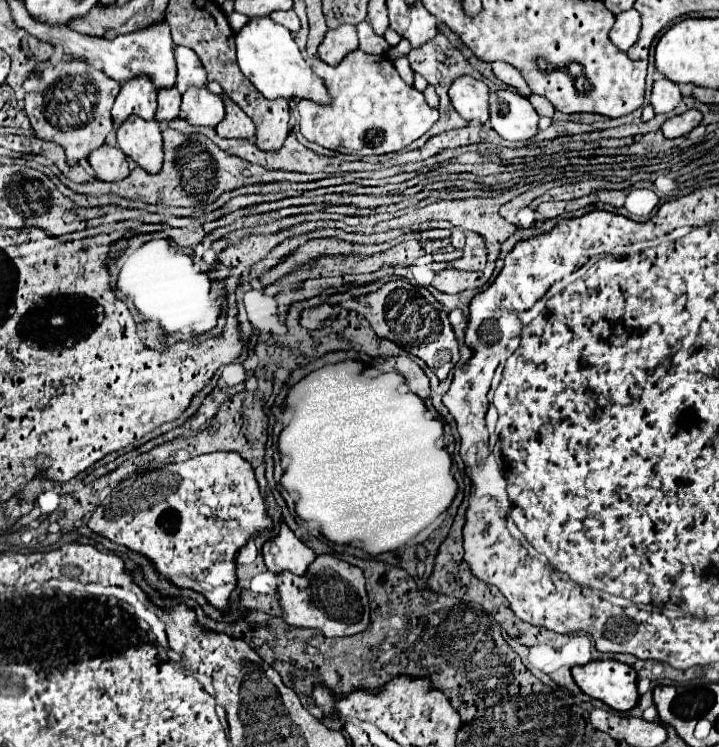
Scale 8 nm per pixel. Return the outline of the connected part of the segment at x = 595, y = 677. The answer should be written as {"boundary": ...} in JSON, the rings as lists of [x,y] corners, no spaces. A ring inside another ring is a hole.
{"boundary":[[[590,661],[586,665],[572,667],[572,677],[578,687],[604,701],[616,711],[630,711],[638,703],[636,671],[620,661]]]}

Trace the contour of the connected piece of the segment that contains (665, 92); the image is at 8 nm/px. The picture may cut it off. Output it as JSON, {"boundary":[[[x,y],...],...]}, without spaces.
{"boundary":[[[660,77],[654,81],[650,103],[656,113],[670,113],[672,109],[678,107],[680,101],[682,101],[682,93],[678,83],[670,83],[670,79],[666,77]]]}

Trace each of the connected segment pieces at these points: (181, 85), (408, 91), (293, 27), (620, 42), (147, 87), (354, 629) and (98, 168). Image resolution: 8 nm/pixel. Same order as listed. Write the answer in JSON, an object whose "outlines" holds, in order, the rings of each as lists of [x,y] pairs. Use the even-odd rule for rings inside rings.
{"outlines":[[[[176,47],[176,65],[178,65],[178,77],[176,87],[180,93],[184,93],[188,87],[206,85],[206,71],[198,59],[198,55],[188,47]]],[[[352,51],[336,67],[330,67],[316,57],[312,61],[312,71],[326,83],[330,107],[300,99],[300,133],[322,147],[354,153],[358,157],[394,153],[422,137],[438,121],[438,109],[430,107],[424,101],[424,95],[400,77],[388,55]]],[[[290,9],[290,11],[274,11],[270,17],[272,17],[276,23],[284,25],[286,29],[290,29],[292,33],[296,33],[298,27],[300,27],[300,19],[296,17],[296,13],[294,13],[292,9]]],[[[630,9],[624,11],[622,15],[616,15],[616,23],[610,31],[610,39],[618,49],[628,51],[628,47],[632,47],[634,41],[638,39],[638,33],[640,33],[640,15],[636,9]]],[[[146,75],[122,83],[118,99],[112,107],[112,119],[116,121],[116,125],[126,121],[130,115],[138,115],[142,119],[154,119],[156,95],[158,91],[154,91],[154,83],[150,83],[150,77]]],[[[318,555],[306,569],[306,575],[278,573],[278,603],[286,615],[286,623],[294,627],[320,629],[326,637],[344,637],[360,633],[370,623],[370,603],[360,567],[346,563],[334,555]]],[[[106,143],[90,151],[88,161],[96,177],[102,181],[118,181],[130,173],[130,161],[126,161],[126,155],[122,155],[118,147],[110,147]]]]}

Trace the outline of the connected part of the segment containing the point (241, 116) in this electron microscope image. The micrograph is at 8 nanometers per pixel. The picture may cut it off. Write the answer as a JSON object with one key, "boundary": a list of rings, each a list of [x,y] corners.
{"boundary":[[[226,93],[222,95],[224,105],[226,105],[226,119],[216,127],[220,137],[244,137],[244,139],[254,139],[254,123],[250,117],[240,111],[238,103],[234,103]]]}

